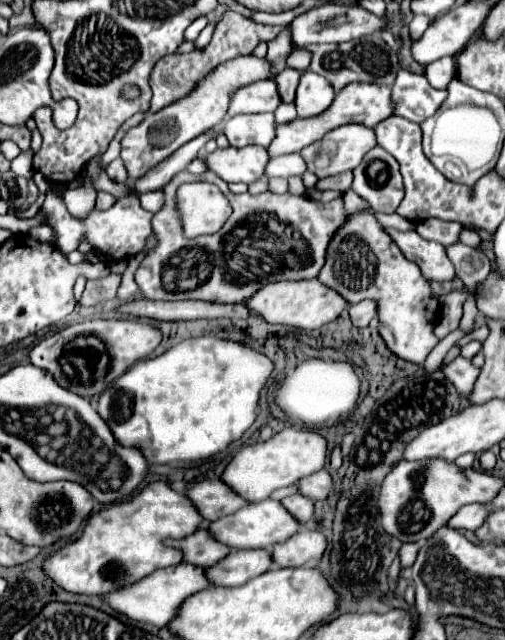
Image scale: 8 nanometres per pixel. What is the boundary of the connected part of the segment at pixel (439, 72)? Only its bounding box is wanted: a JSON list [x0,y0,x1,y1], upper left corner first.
[425,58,455,88]

